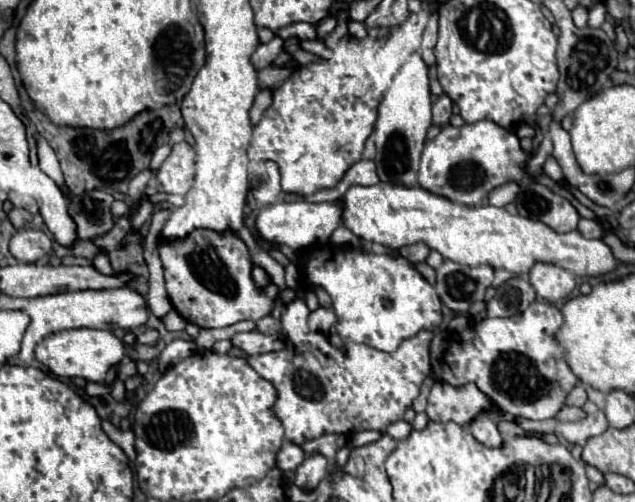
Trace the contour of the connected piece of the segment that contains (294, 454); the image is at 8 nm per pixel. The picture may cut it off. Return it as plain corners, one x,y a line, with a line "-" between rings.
283,441
275,463
281,471
295,471
303,463
303,451
297,445
293,445
289,441

